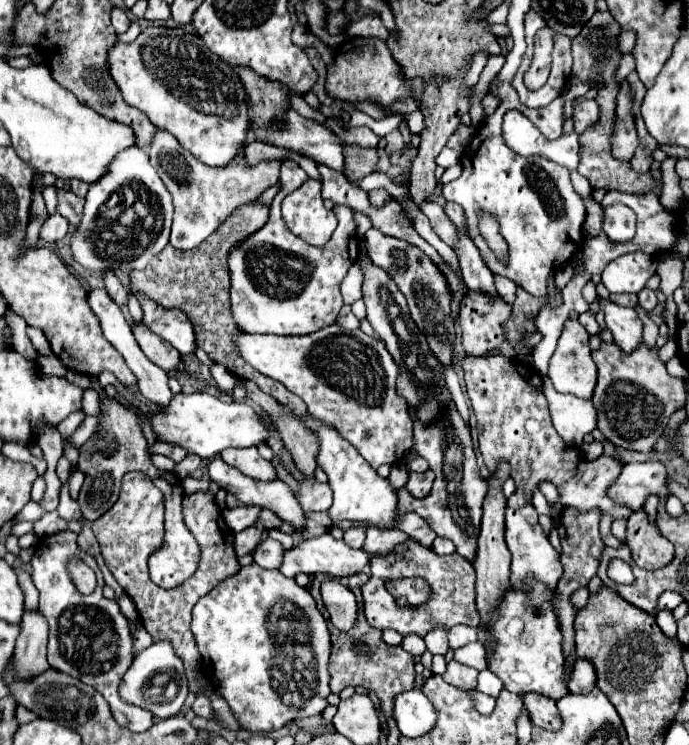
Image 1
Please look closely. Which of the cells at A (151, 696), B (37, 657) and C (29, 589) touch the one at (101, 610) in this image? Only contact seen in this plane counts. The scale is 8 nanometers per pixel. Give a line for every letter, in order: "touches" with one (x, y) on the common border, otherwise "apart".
A: touches (129, 702)
B: touches (47, 635)
C: touches (36, 588)

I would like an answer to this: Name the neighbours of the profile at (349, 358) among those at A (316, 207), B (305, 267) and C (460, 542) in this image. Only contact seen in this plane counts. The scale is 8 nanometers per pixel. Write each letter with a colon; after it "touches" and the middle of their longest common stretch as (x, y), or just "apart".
A: apart
B: touches (286, 335)
C: touches (413, 431)

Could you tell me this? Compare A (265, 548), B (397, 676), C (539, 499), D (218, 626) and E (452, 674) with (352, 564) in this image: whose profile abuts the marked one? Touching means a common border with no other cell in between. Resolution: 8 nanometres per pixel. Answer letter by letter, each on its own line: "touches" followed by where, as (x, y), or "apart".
A: touches (281, 560)
B: touches (350, 575)
C: apart
D: touches (284, 574)
E: apart

